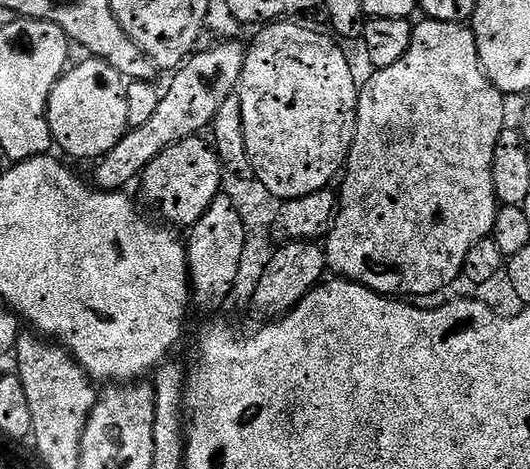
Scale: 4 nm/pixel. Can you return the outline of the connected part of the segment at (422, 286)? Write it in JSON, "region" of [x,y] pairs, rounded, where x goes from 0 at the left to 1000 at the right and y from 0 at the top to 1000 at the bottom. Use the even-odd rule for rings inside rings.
{"region":[[[792,41],[792,51],[785,49],[775,62],[775,87],[772,90],[772,107],[764,107],[764,115],[757,124],[757,132],[742,132],[742,141],[726,141],[713,149],[702,151],[700,164],[692,173],[683,173],[677,190],[677,224],[674,226],[674,254],[670,254],[670,292],[666,294],[666,311],[662,324],[655,330],[655,348],[651,365],[645,369],[647,403],[638,403],[640,450],[632,454],[630,471],[613,503],[613,535],[617,544],[617,569],[634,591],[649,597],[662,597],[668,606],[685,606],[691,614],[702,614],[706,623],[717,623],[721,631],[736,631],[740,635],[791,635],[783,631],[813,631],[819,623],[828,623],[834,614],[843,614],[860,595],[872,591],[874,569],[877,567],[877,550],[885,542],[885,533],[892,533],[892,525],[900,525],[900,516],[921,510],[934,480],[934,454],[938,450],[938,429],[934,407],[930,405],[930,320],[938,320],[938,294],[945,294],[951,273],[958,271],[957,256],[957,222],[951,198],[940,196],[938,190],[926,186],[926,177],[919,173],[919,160],[911,156],[911,143],[904,130],[900,115],[900,90],[896,72],[889,66],[879,49],[857,51],[855,47],[832,47],[830,43]]]}

